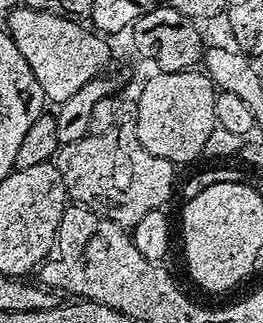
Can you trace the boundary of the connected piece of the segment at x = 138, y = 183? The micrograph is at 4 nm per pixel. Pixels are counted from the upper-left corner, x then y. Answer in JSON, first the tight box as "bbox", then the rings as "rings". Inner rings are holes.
{"bbox":[54,131,177,229],"rings":[[[113,131],[87,135],[76,143],[65,143],[56,152],[54,158],[58,173],[62,173],[64,188],[73,204],[95,211],[101,219],[114,221],[119,227],[130,229],[146,217],[146,213],[167,208],[168,198],[172,195],[172,186],[177,186],[177,164],[166,161],[162,157],[154,157],[154,153],[146,153],[142,141],[138,141],[138,133],[132,131]]]}

